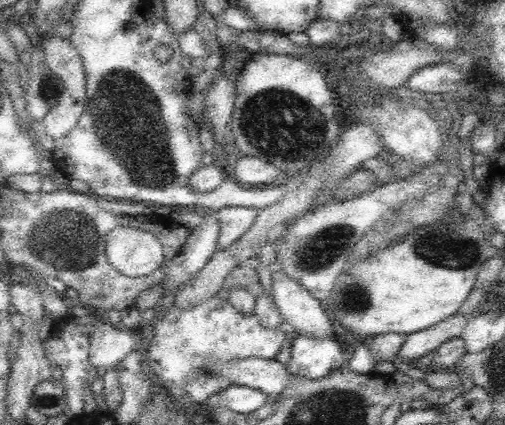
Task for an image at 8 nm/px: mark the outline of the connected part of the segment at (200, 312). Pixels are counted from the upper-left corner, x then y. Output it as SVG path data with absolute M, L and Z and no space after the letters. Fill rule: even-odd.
M217 295L198 304L184 312L180 312L175 304L166 316L155 318L154 343L145 352L150 361L149 375L158 380L169 391L175 405L183 409L192 402L185 392L185 381L190 372L210 360L274 359L280 353L285 338L281 328L264 328L254 315L238 313L228 300Z

